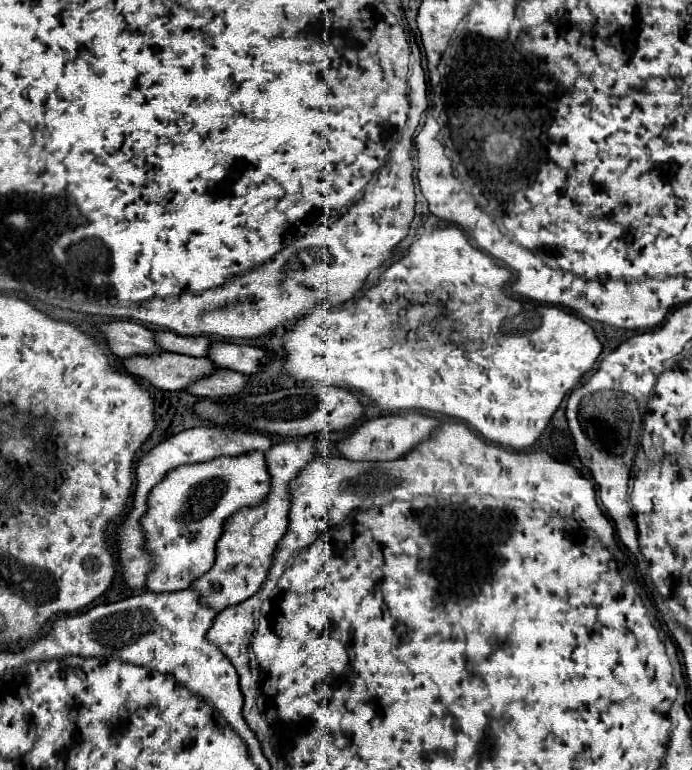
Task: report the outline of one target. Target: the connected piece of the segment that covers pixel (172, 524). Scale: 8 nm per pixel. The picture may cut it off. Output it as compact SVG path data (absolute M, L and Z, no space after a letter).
M263 452L243 456L225 456L201 464L173 468L165 480L149 494L149 508L141 518L141 530L147 536L145 552L153 556L153 572L145 588L151 592L177 592L191 586L215 562L215 544L223 522L245 506L259 504L269 494L269 472Z

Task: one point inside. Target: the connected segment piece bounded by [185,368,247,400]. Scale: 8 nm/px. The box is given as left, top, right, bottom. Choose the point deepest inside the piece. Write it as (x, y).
(223, 382)

